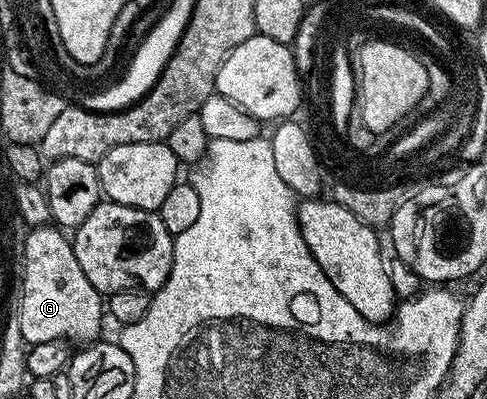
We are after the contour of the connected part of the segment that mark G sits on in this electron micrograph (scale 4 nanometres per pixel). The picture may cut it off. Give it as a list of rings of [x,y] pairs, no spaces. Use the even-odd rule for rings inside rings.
[[[56,226],[32,228],[22,243],[22,249],[24,249],[24,285],[20,288],[18,313],[21,318],[23,343],[31,346],[38,342],[54,342],[55,340],[95,341],[99,337],[96,335],[100,332],[100,323],[106,320],[106,304],[101,292],[90,282],[90,278],[82,274],[82,266],[78,266],[78,258],[72,249],[71,239]]]

